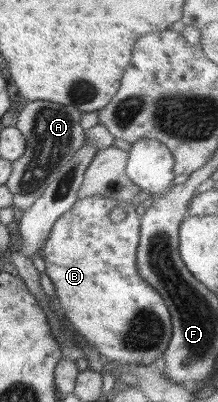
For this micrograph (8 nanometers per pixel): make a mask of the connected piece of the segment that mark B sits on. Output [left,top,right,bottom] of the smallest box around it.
[43,195,172,365]

